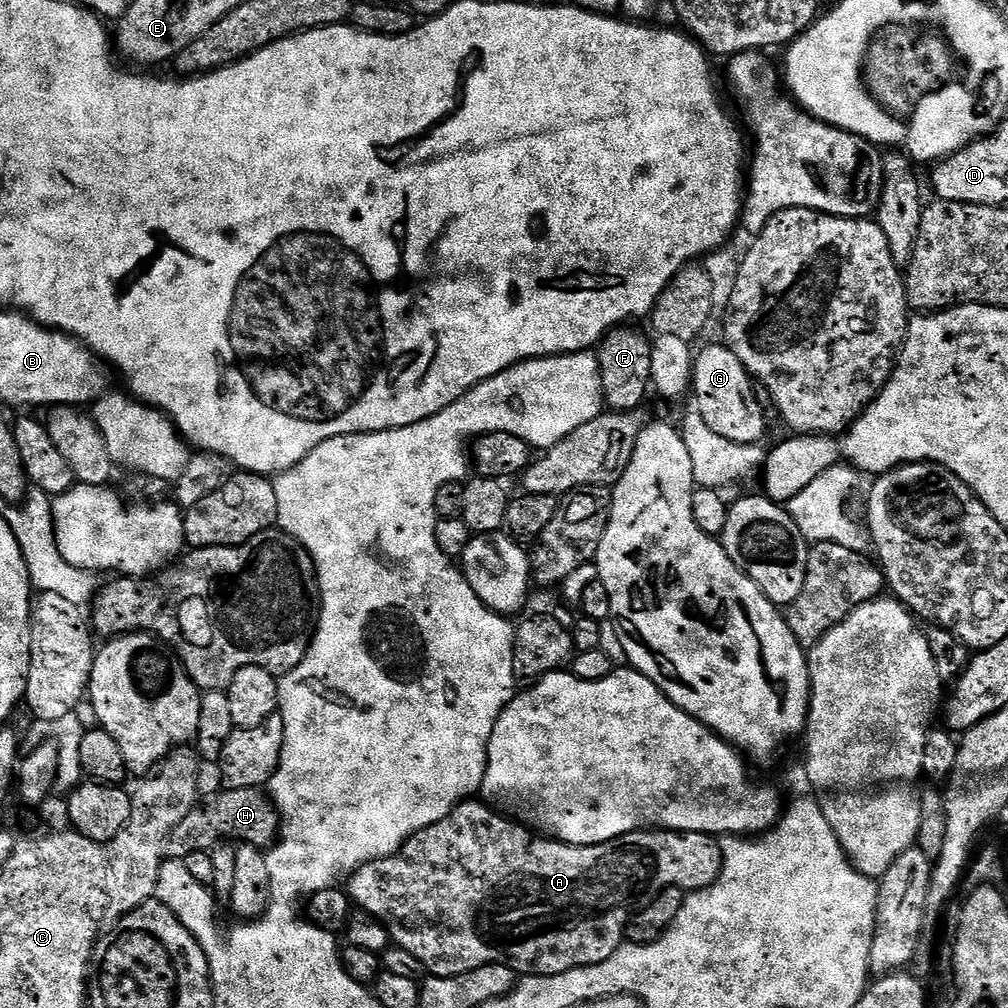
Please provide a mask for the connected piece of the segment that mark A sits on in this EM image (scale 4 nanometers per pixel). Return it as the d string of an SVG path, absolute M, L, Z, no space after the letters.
M469 798L459 804L453 812L446 814L442 822L434 822L434 826L426 826L426 830L411 836L393 856L364 864L353 872L347 877L346 891L357 909L370 913L388 929L391 943L395 947L397 944L402 951L409 952L418 963L423 964L428 976L457 976L470 970L478 970L478 966L487 964L507 964L521 977L553 976L566 974L566 970L606 962L606 958L610 958L610 954L614 954L621 944L625 943L628 923L638 909L645 908L651 900L662 895L668 888L680 888L687 894L710 886L716 881L722 869L724 869L724 854L721 845L716 843L713 837L701 832L641 830L620 836L605 844L591 844L579 848L573 844L561 844L559 840L551 838L537 838L525 825L493 810L479 799Z

